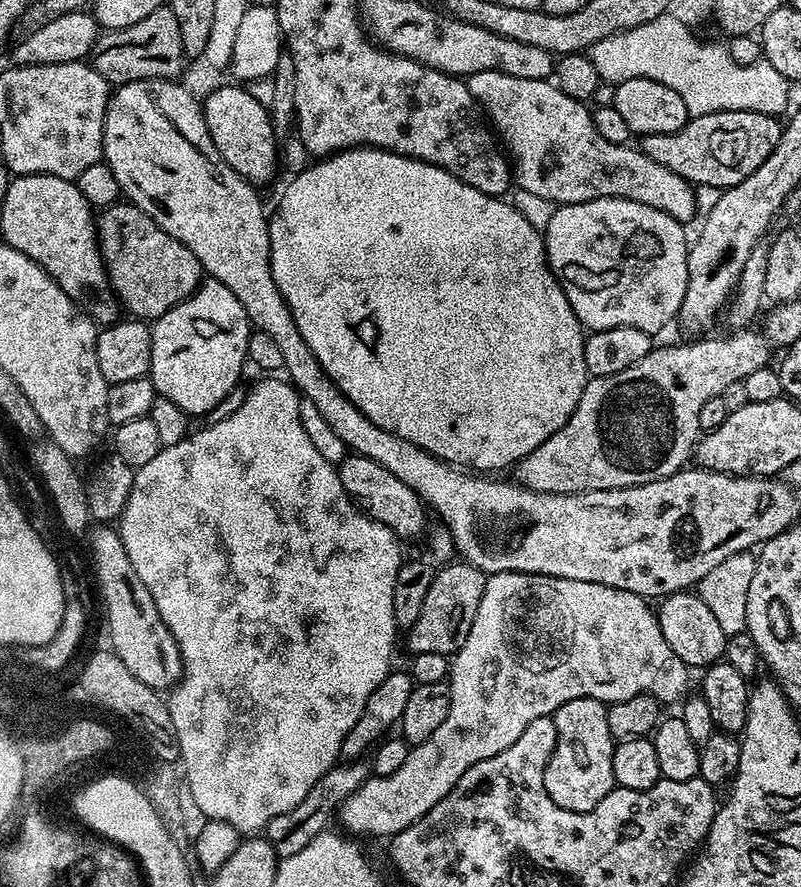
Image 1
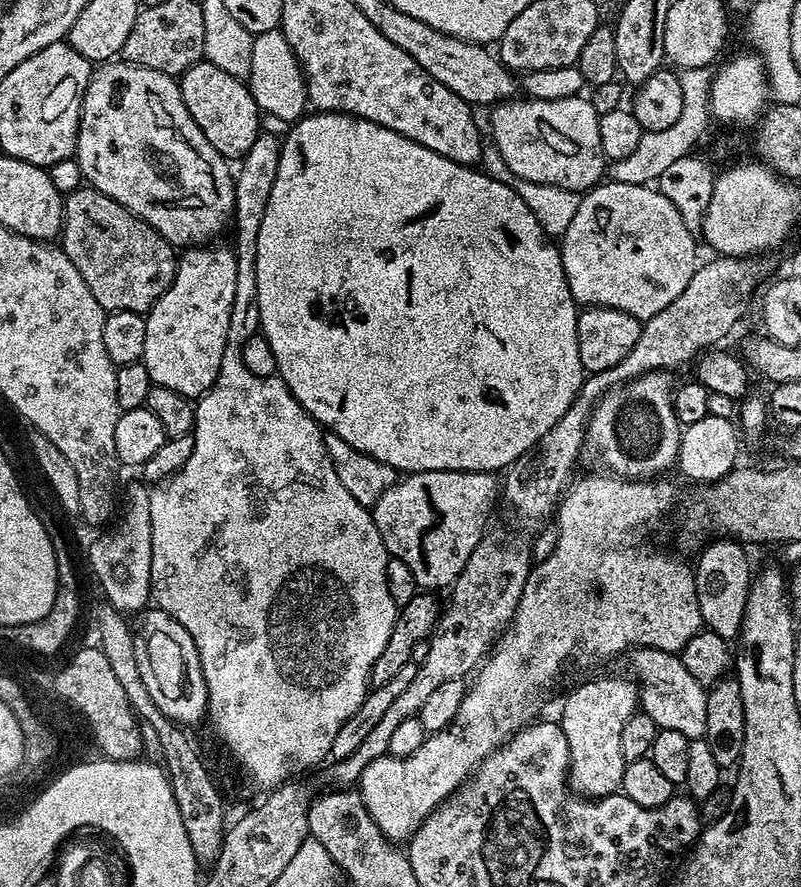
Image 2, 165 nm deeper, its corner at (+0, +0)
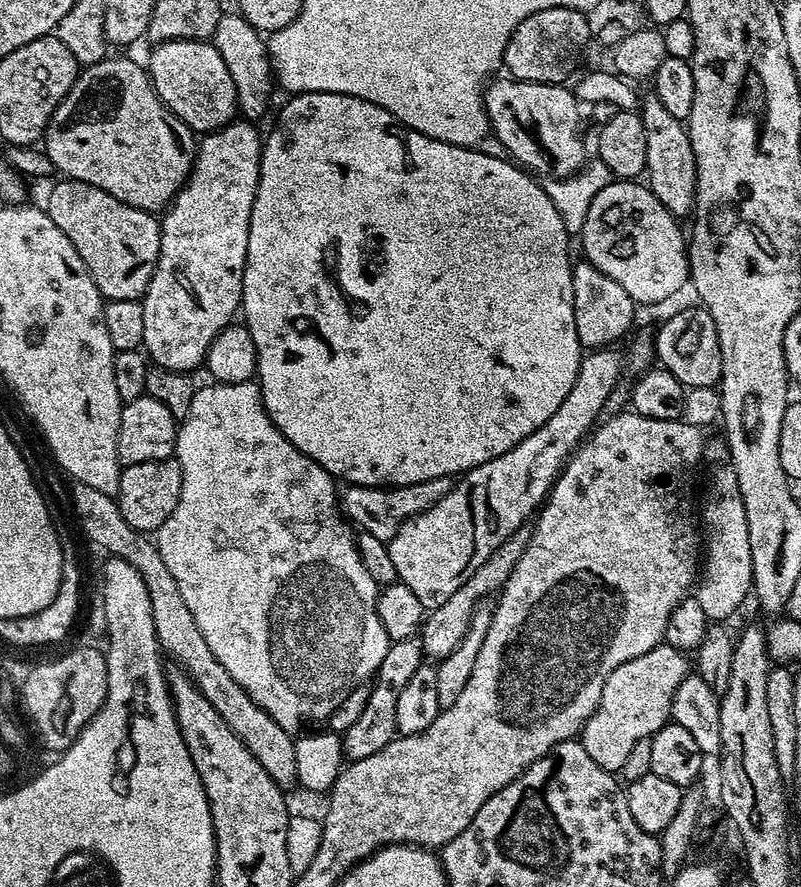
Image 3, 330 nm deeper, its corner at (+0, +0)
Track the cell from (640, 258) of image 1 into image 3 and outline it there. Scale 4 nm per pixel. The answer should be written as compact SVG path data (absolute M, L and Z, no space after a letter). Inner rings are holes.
M617 179L598 190L590 202L578 243L584 247L583 259L602 270L606 278L614 278L637 305L660 304L690 280L689 241L680 224L643 183Z

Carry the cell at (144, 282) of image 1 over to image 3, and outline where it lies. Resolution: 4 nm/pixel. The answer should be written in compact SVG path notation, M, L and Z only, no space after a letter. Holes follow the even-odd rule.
M67 178L57 181L48 192L48 217L54 222L54 226L58 226L58 230L62 230L62 234L66 234L66 238L70 238L70 242L74 242L74 250L78 250L78 258L82 258L90 278L94 278L94 286L98 286L105 301L140 300L150 286L150 278L154 278L154 270L158 266L160 220L151 212L126 206L126 202L118 202L118 198L106 194L106 190L98 186L90 186L90 182Z

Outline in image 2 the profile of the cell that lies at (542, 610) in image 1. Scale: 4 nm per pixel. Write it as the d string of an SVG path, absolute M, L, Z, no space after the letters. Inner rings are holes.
M634 648L631 649L632 656L632 672L638 691L640 693L639 707L646 714L650 714L650 718L654 718L657 729L665 728L666 730L678 730L678 734L686 734L689 740L699 740L706 730L706 698L708 693L705 685L698 682L698 678L694 678L694 674L690 674L690 670L686 670L686 666L682 666L679 655L674 652L663 652L657 648Z

